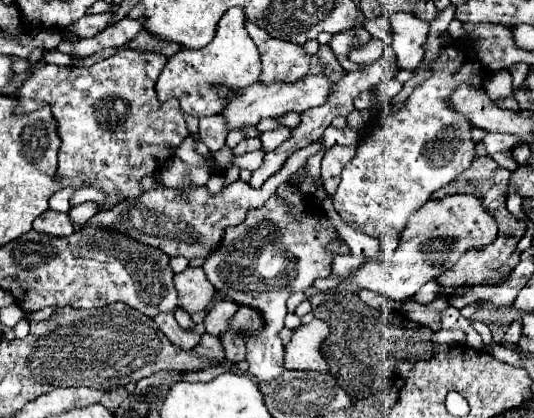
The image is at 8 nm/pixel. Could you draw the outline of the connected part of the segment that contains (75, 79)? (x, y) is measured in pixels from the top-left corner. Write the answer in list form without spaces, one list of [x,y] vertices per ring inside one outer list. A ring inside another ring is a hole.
[[[122,48],[114,56],[88,68],[44,64],[34,70],[34,74],[18,90],[18,98],[46,102],[52,106],[52,114],[58,120],[58,136],[62,138],[58,156],[58,176],[62,178],[62,186],[78,186],[82,180],[92,180],[94,188],[110,194],[108,206],[104,208],[112,208],[124,198],[142,194],[142,188],[138,186],[140,178],[160,170],[164,162],[174,156],[188,130],[178,100],[160,102],[154,92],[154,84],[166,62],[168,58],[158,56],[156,52],[134,52],[132,48]]]

